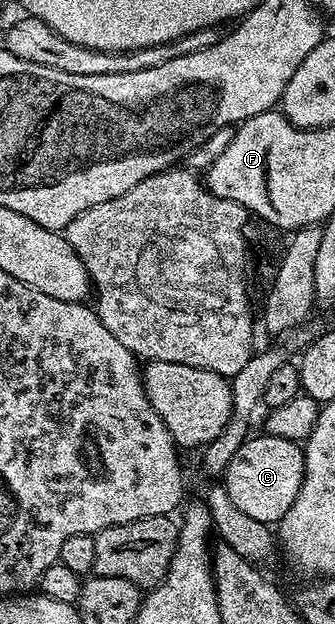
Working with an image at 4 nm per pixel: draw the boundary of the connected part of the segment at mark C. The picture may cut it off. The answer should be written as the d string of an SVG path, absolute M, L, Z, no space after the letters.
M259 433L241 443L224 474L224 486L228 497L240 509L256 521L277 525L300 492L305 475L305 453L295 440Z

